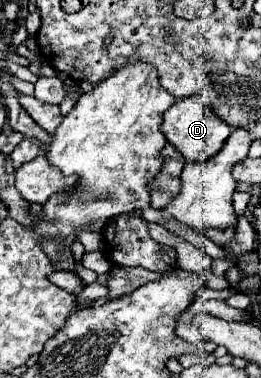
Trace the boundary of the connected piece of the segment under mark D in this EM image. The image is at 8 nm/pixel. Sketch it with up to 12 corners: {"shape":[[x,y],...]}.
{"shape":[[205,95],[173,103],[161,131],[185,161],[207,163],[233,129]]}

